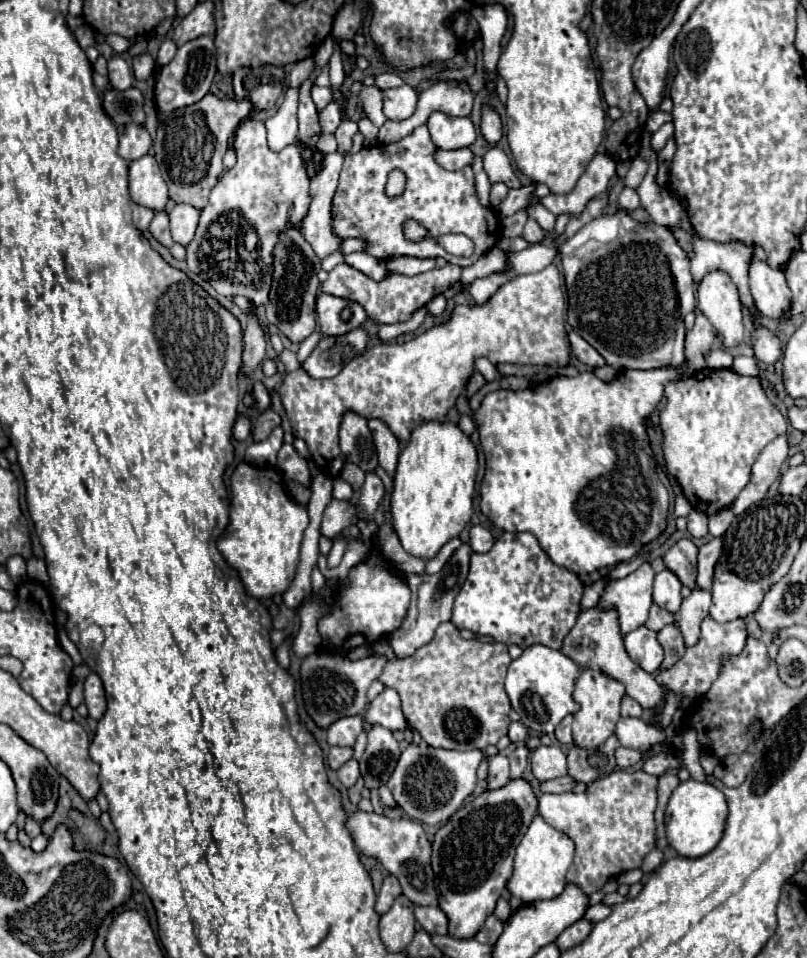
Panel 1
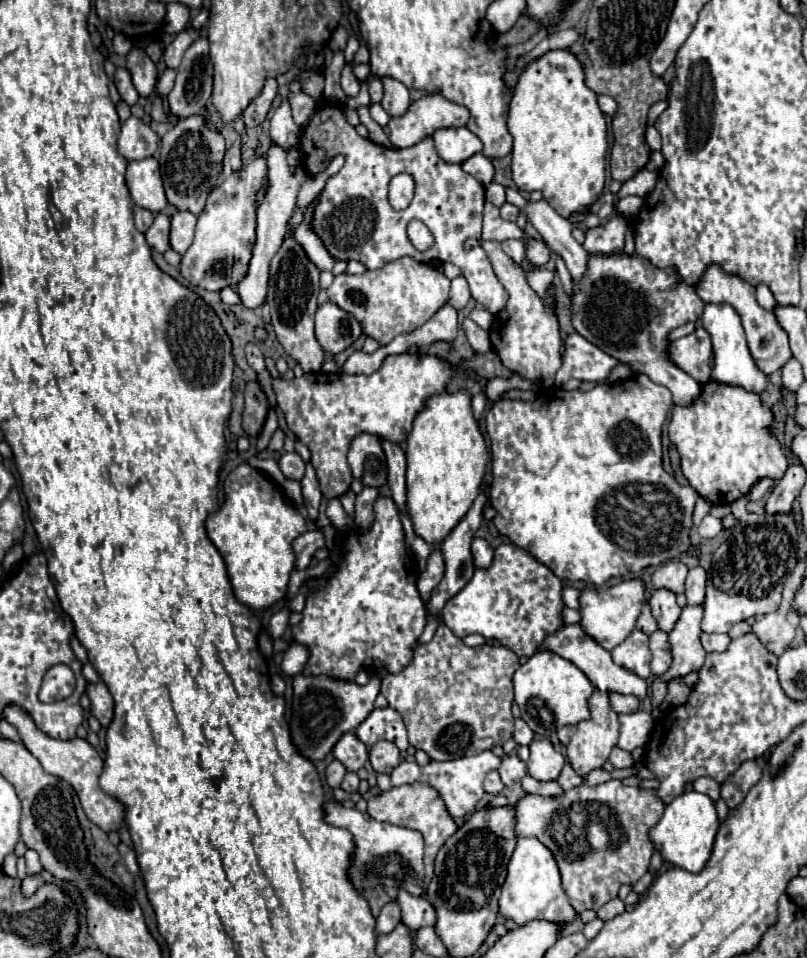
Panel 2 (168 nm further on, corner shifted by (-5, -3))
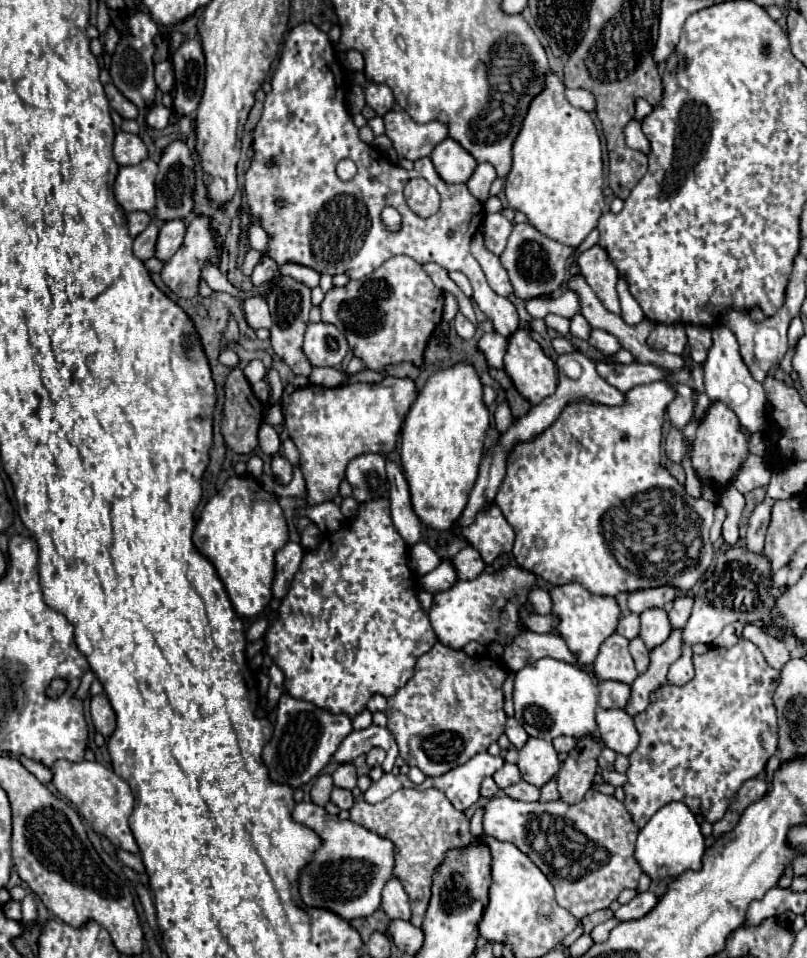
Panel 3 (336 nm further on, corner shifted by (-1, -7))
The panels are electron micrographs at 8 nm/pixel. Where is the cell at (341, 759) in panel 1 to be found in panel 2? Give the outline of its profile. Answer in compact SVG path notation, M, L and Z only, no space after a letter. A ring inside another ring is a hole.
M334 759L334 761L326 767L326 781L328 781L328 785L330 785L332 789L334 789L334 787L340 787L344 773L346 773L344 765L342 765L340 761L336 761L336 759Z

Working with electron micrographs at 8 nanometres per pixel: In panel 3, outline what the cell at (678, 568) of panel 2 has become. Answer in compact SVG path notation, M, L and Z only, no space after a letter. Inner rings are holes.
M662 585L654 589L638 589L630 593L628 607L632 613L640 615L648 607L664 607L666 603L674 601L674 597L676 597L676 589L672 585Z

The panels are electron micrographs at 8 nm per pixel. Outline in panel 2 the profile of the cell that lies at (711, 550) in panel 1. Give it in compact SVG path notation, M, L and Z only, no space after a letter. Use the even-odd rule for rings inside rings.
M702 567L690 569L690 573L686 577L686 591L684 591L688 605L702 605L704 589L706 589L706 577L708 577L708 573Z

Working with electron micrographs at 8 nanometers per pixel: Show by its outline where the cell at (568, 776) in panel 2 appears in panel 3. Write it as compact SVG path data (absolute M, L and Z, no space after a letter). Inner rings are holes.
M556 779L548 781L540 791L542 791L540 801L556 801L558 799L558 783L556 783Z

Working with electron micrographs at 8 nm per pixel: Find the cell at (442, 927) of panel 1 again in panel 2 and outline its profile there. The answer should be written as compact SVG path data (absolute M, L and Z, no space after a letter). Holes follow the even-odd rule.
M398 889L398 899L396 901L398 901L400 911L402 911L402 923L410 931L416 931L420 927L436 923L434 907L426 899L414 897L414 895L406 893L404 889Z

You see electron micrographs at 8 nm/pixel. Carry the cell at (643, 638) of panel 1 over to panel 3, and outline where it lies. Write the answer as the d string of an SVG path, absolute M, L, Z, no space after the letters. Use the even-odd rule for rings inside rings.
M618 633L610 635L602 643L600 653L596 661L592 663L592 669L598 681L612 679L612 681L620 681L626 685L634 683L634 677L638 677L638 671L634 667L634 659L630 657L628 645L630 641Z

